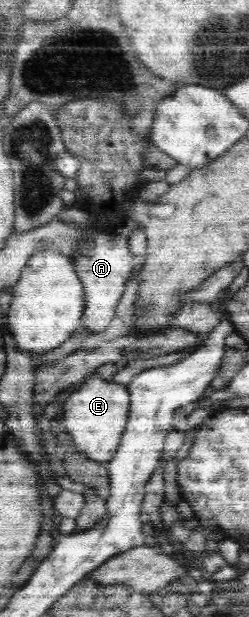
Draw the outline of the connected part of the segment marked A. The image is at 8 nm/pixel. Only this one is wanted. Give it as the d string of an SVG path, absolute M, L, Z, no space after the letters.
M91 232L87 233L87 245L83 254L76 259L76 272L85 290L85 309L82 323L85 331L103 333L115 317L115 309L125 293L125 285L133 271L133 254L129 249L127 236L117 233Z

